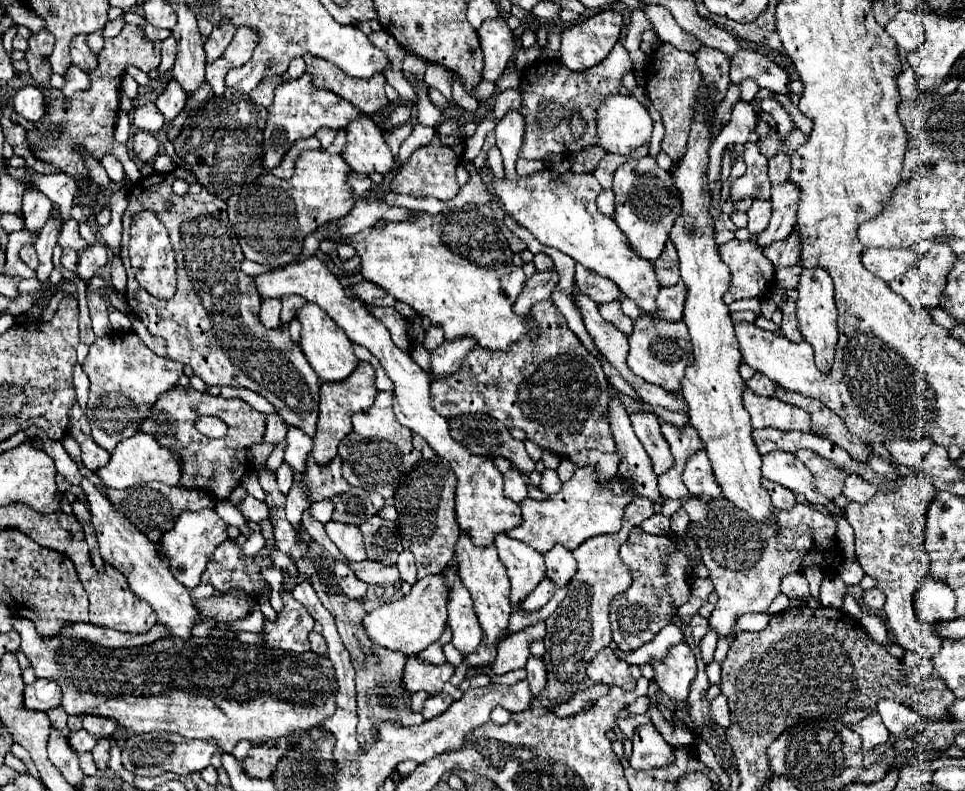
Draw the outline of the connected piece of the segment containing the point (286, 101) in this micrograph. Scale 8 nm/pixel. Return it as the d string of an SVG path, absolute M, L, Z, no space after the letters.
M305 71L299 79L289 79L275 89L273 105L267 107L267 113L269 113L267 115L267 127L263 131L263 147L265 147L263 165L267 169L273 169L275 165L279 165L281 157L291 149L291 145L297 139L313 137L319 127L343 129L361 111L355 109L349 101L331 93L329 89L321 89L321 87L313 85L311 75Z

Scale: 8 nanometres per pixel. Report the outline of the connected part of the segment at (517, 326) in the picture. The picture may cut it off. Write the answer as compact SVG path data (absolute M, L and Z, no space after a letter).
M469 203L469 205L461 207L461 209L455 207L455 209L451 209L451 211L447 211L447 213L439 213L439 215L421 213L421 215L419 215L417 219L413 219L413 221L405 221L405 223L387 223L387 227L385 227L383 231L365 229L365 231L353 235L353 237L331 237L331 239L353 245L353 247L357 249L359 259L361 259L361 275L363 275L367 281L373 281L373 283L377 283L379 287L383 287L383 289L385 289L387 293L391 293L397 301L403 301L403 303L411 305L419 315L427 315L435 325L441 325L443 331L445 331L445 339L455 339L455 337L459 337L459 335L471 333L471 335L477 339L479 347L485 347L485 349L491 349L491 351L507 351L507 349L511 349L513 343L517 343L521 337L529 335L529 331L531 331L531 329L529 329L529 323L527 323L527 321L531 319L531 315L519 317L519 315L513 311L515 297L519 297L519 293L523 291L523 285L525 285L527 277L525 277L525 273L523 273L521 267L515 267L515 265L513 265L513 261L511 261L513 251L511 251L509 243L505 241L505 235L499 231L497 221L495 221L493 211L491 211L489 205L473 205L473 203Z

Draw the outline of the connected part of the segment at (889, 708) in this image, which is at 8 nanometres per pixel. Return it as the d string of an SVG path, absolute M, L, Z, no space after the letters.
M879 701L877 707L885 727L889 733L893 735L907 735L913 737L917 733L921 733L923 729L927 729L927 721L923 717L919 717L915 711L911 711L909 707L897 703L897 701Z

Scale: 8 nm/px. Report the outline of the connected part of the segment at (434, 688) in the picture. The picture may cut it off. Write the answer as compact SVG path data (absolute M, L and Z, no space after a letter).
M409 657L403 673L403 683L411 693L427 691L429 695L437 695L443 689L443 683L449 681L451 675L453 675L453 665L449 663L429 665L417 661L415 657Z

